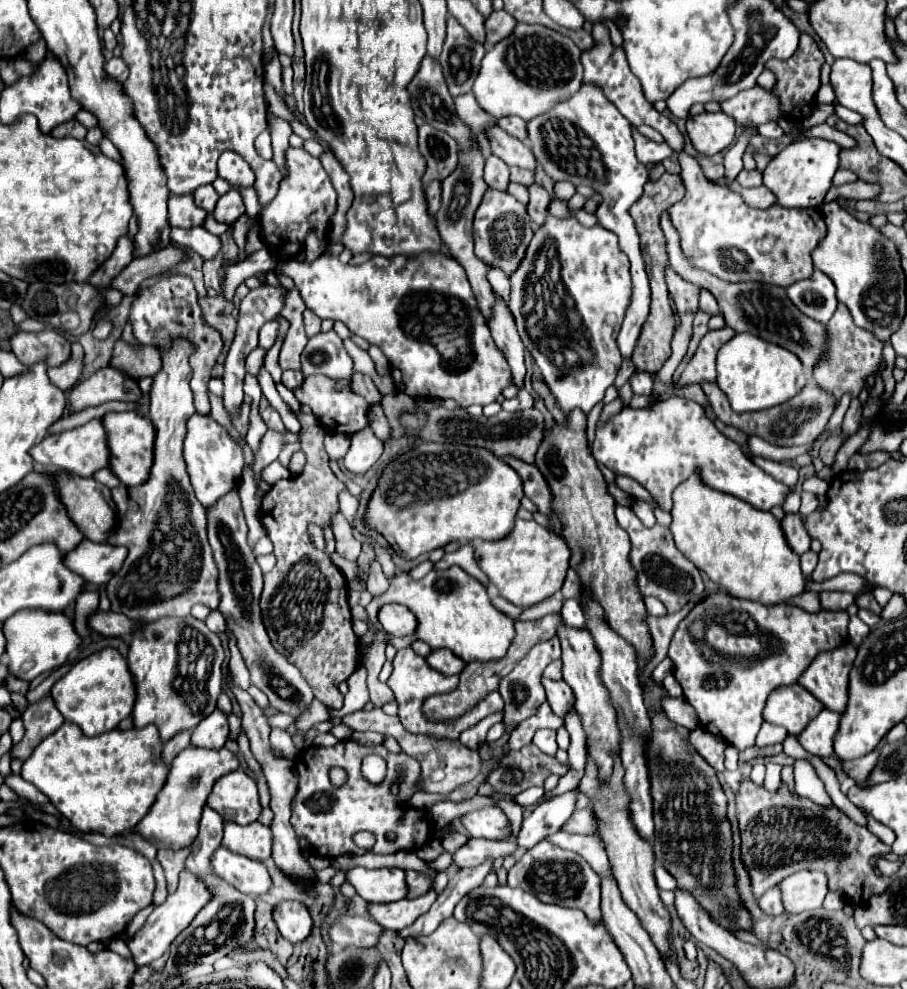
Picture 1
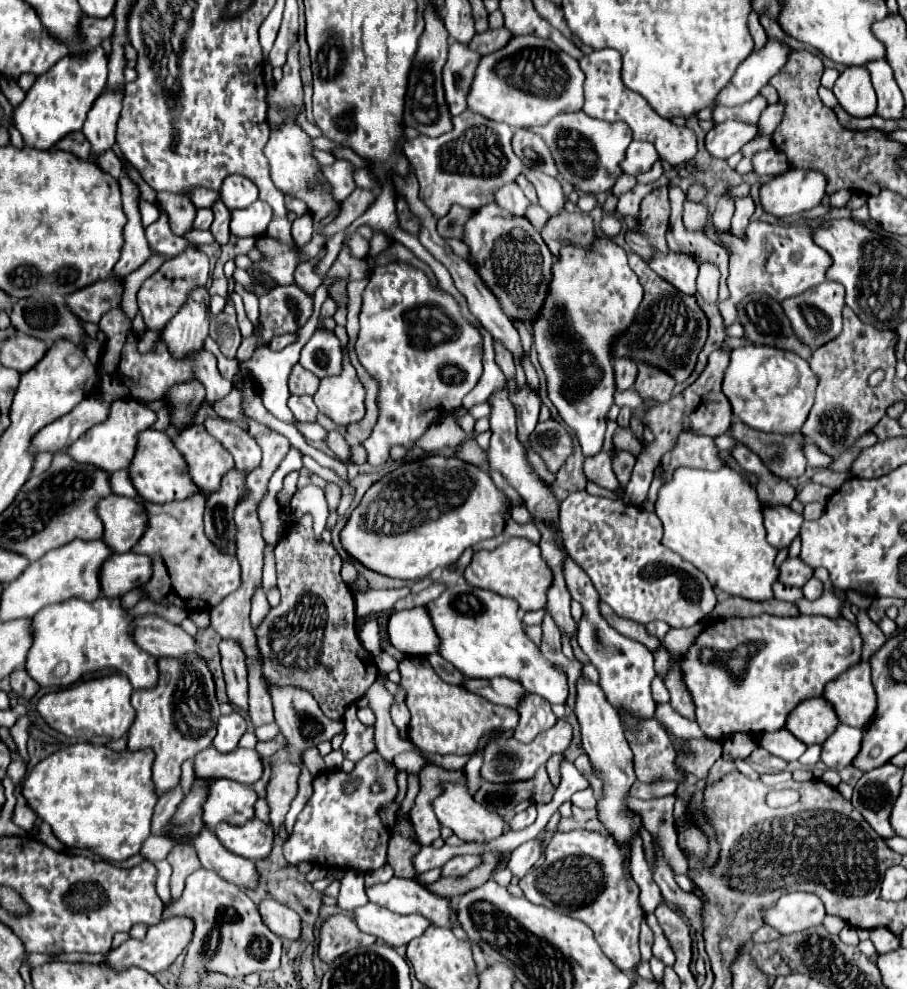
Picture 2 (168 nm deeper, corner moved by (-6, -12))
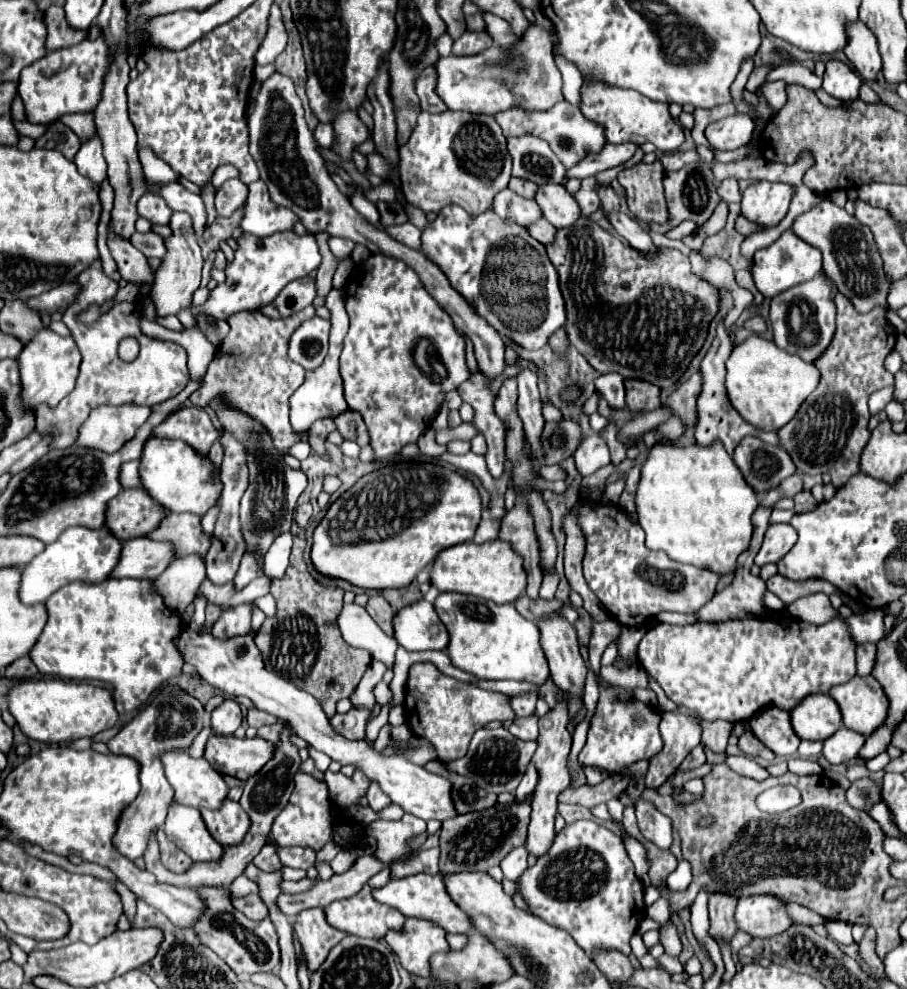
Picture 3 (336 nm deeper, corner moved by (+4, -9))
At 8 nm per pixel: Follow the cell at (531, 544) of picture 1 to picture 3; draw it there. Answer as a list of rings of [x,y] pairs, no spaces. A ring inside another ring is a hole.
[[[499,539],[483,545],[465,541],[461,545],[453,545],[441,551],[437,561],[433,561],[429,567],[429,579],[431,585],[439,589],[439,593],[455,591],[465,595],[477,595],[483,599],[493,599],[495,603],[513,603],[527,587],[523,559],[509,547],[509,543]]]

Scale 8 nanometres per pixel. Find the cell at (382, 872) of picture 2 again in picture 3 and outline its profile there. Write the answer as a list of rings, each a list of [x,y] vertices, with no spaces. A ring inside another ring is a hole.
[[[365,885],[355,897],[329,903],[323,911],[331,927],[357,937],[381,939],[389,929],[399,931],[405,923],[405,917],[399,911],[373,899],[369,885]]]

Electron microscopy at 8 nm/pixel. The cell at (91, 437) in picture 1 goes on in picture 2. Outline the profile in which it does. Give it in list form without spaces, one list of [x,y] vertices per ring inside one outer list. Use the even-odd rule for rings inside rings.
[[[125,398],[115,400],[111,404],[111,414],[105,422],[93,426],[91,430],[87,430],[87,434],[83,434],[71,446],[67,446],[67,450],[59,450],[59,452],[67,454],[69,458],[75,458],[75,462],[91,464],[99,470],[107,470],[107,474],[113,474],[115,470],[123,470],[129,466],[137,444],[137,434],[145,428],[151,428],[153,422],[155,422],[153,410],[141,406],[135,400],[125,400]]]

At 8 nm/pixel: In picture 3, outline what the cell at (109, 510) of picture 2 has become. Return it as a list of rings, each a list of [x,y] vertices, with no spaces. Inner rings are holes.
[[[123,489],[107,507],[107,527],[121,541],[149,535],[149,531],[157,529],[161,519],[165,519],[169,511],[161,507],[151,495],[139,489]]]

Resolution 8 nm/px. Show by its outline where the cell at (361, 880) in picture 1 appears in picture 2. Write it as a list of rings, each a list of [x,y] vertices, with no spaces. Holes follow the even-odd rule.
[[[391,878],[385,884],[373,884],[365,888],[371,902],[387,908],[387,910],[409,910],[409,912],[397,912],[397,914],[423,914],[429,918],[435,926],[451,928],[453,922],[457,924],[455,912],[449,908],[449,900],[439,898],[425,890],[415,880],[405,878]]]

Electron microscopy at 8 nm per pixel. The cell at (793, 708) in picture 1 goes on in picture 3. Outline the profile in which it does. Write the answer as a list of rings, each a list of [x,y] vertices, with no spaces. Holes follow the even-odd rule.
[[[809,695],[791,711],[791,723],[801,739],[825,741],[841,725],[841,709],[831,695]]]

